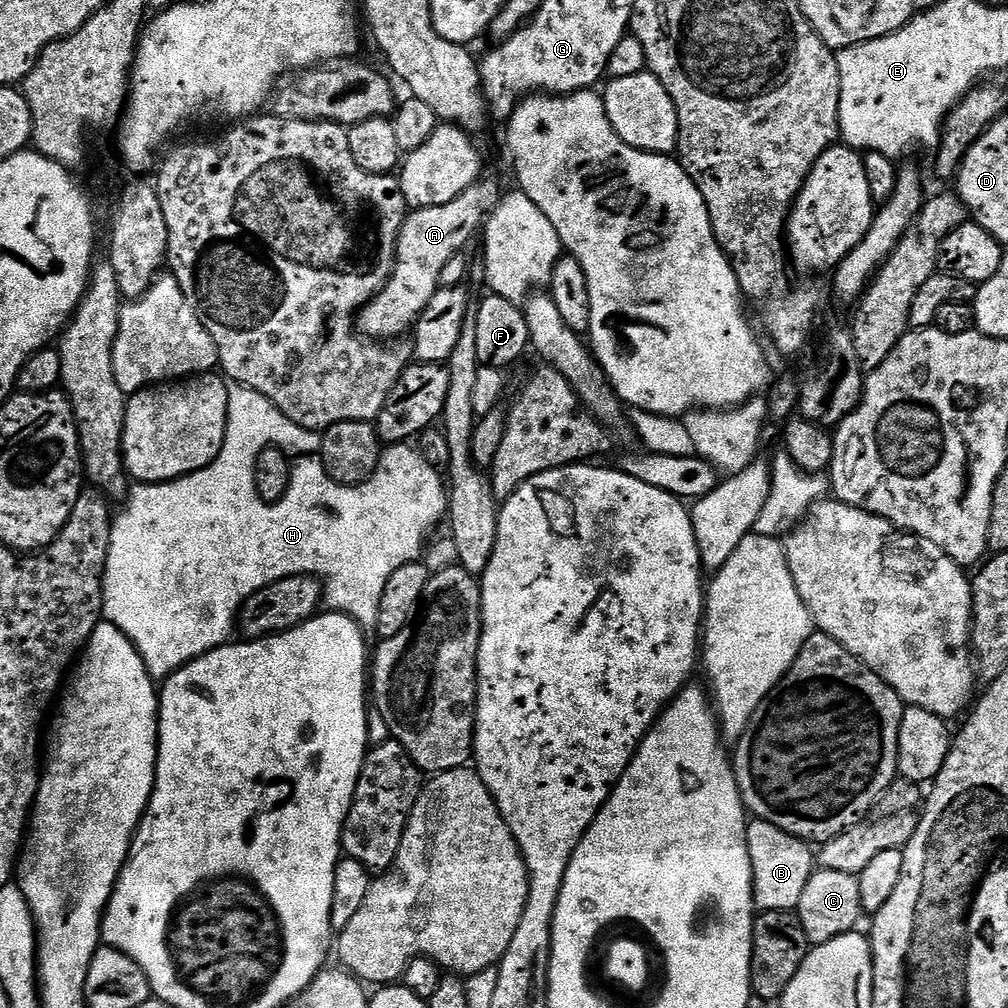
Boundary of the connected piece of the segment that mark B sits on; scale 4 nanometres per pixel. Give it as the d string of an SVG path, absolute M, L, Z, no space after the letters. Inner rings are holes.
M752 818L749 819L746 830L746 846L750 850L753 905L760 912L791 912L795 910L802 898L802 890L806 890L806 882L810 882L814 871L813 845L802 838L796 838L794 834L788 834L786 830L782 830L770 822Z

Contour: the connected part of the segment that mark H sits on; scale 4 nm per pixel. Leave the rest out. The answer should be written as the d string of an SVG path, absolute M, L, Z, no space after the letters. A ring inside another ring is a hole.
M228 380L227 386L228 425L224 435L224 445L216 455L216 461L213 464L206 465L202 470L190 473L189 476L181 476L179 480L170 480L162 484L137 483L136 489L133 487L127 493L126 499L123 501L123 503L125 502L124 509L121 512L119 509L115 513L112 522L110 550L108 551L106 570L104 571L103 619L109 624L118 626L118 630L122 630L122 634L126 634L126 638L130 638L130 642L138 650L141 658L144 659L144 665L148 667L148 673L152 675L153 681L156 682L167 680L172 673L177 672L190 661L196 660L203 652L209 652L220 647L221 644L229 643L231 636L228 635L231 634L232 628L234 632L234 625L237 623L240 608L244 605L244 602L249 600L258 590L262 590L287 576L320 577L321 581L326 582L327 607L331 611L342 612L355 620L365 633L375 633L378 626L378 606L382 602L382 590L386 590L386 582L390 582L390 574L394 574L394 570L398 570L398 566L411 564L421 559L426 541L429 539L428 531L443 516L445 519L450 508L450 492L446 487L446 480L441 469L430 466L430 462L426 462L426 458L422 458L420 451L407 443L385 447L381 451L380 465L376 467L376 473L365 484L359 486L339 484L331 480L330 477L320 474L317 475L318 478L313 484L306 485L304 489L299 488L299 483L293 482L282 499L277 500L274 504L268 504L256 492L254 470L256 469L258 454L262 454L262 450L271 447L285 450L293 450L292 448L312 448L312 450L316 450L320 447L321 433L306 430L302 426L298 426L298 422L290 422L290 418L286 418L286 414L282 414L282 410L278 410L269 400L262 398L262 394L258 394L233 380Z

